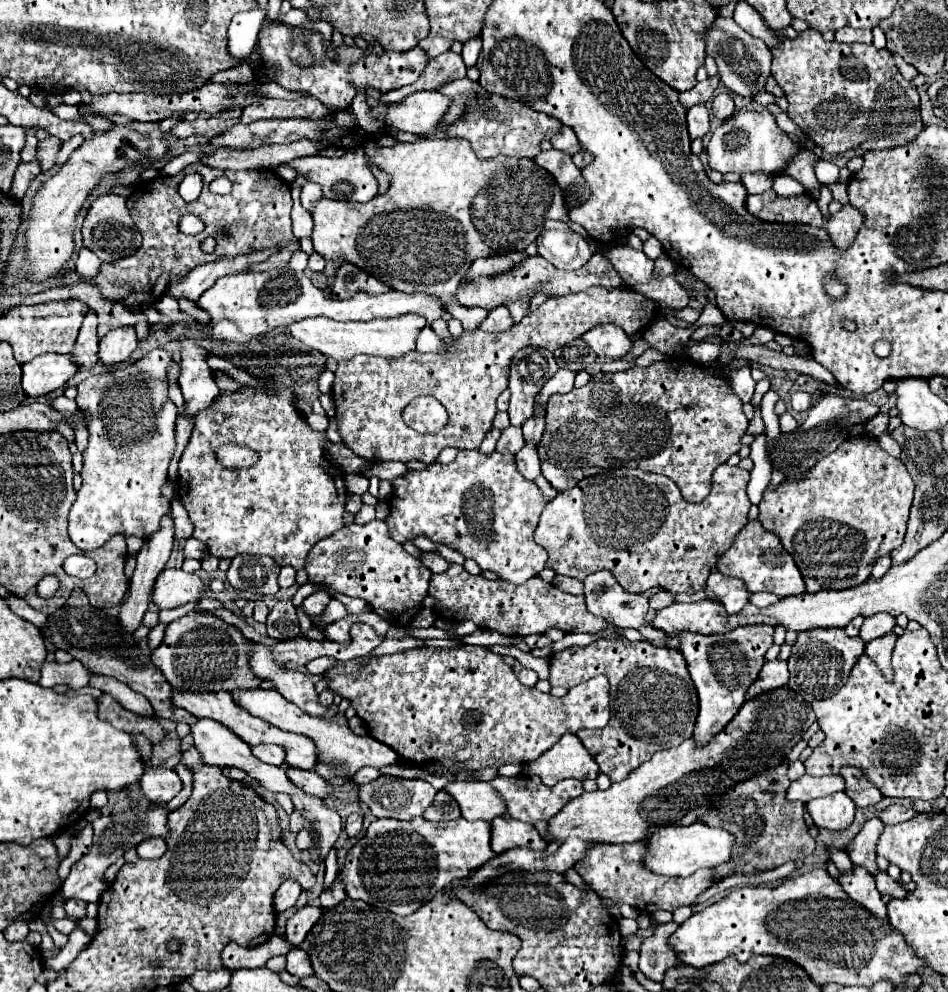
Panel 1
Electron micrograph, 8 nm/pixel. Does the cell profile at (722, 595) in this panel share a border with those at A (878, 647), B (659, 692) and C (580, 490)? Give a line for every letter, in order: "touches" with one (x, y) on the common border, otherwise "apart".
A: apart
B: apart
C: touches (706, 580)

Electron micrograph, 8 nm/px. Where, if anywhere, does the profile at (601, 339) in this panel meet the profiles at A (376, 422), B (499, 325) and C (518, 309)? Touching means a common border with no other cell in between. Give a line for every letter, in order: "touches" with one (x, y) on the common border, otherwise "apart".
A: touches (607, 323)
B: apart
C: apart

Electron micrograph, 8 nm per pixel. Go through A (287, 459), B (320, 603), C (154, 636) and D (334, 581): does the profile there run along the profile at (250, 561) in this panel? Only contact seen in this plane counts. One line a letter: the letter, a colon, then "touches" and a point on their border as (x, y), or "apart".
A: touches (258, 555)
B: apart
C: apart
D: apart

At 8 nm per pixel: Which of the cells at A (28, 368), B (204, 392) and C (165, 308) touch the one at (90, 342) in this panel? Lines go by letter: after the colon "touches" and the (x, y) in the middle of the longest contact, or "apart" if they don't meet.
A: touches (74, 361)
B: apart
C: apart

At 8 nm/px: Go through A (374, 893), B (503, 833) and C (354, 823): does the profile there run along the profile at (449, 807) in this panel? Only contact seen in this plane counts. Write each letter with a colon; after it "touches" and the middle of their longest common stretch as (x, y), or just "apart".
A: touches (440, 820)
B: apart
C: apart

